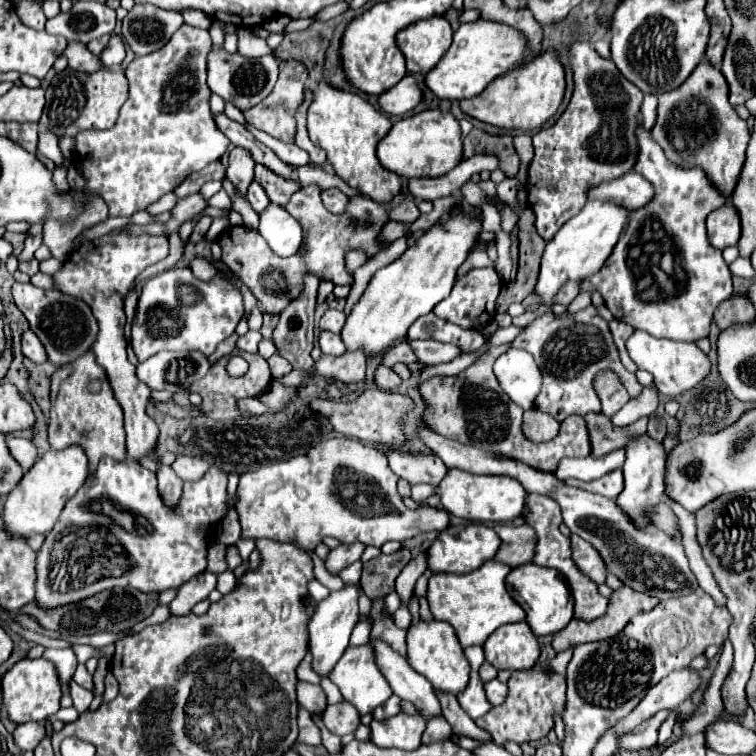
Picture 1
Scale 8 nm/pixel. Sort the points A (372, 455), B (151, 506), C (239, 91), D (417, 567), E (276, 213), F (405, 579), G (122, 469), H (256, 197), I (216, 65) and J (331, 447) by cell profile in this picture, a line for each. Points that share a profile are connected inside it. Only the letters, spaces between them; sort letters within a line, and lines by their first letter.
A J
B G
C I
D F
E
H

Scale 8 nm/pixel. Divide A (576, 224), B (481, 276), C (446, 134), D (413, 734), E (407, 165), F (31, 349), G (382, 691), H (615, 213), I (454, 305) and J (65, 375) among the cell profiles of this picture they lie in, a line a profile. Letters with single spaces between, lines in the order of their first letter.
A H
B I
C E
D
F
G
J

